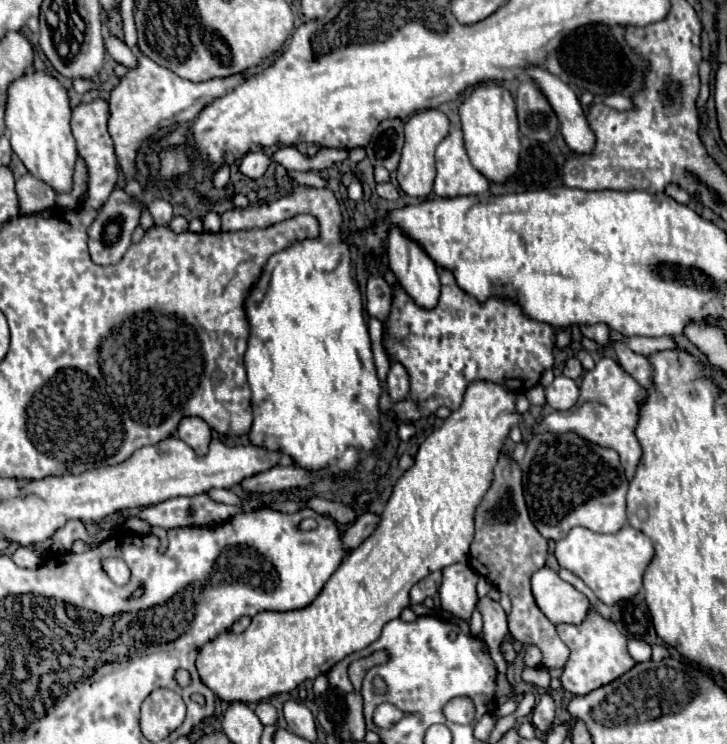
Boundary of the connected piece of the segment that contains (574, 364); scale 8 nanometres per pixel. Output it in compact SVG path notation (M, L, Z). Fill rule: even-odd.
M568 358L566 360L566 366L564 366L564 376L568 376L568 378L572 378L572 380L578 380L580 376L582 376L582 366L580 366L580 362L578 362L578 358Z

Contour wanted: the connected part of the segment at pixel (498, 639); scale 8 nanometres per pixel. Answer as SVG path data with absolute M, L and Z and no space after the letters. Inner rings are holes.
M486 596L478 600L478 610L482 612L482 618L484 618L484 630L482 630L484 642L492 650L498 650L500 644L508 636L508 618L506 618L504 610L500 608L500 604Z

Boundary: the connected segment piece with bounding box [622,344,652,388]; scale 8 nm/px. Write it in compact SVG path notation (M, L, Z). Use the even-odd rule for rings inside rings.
M622 344L622 368L642 386L642 388L650 388L650 364L644 356L634 354L626 344Z

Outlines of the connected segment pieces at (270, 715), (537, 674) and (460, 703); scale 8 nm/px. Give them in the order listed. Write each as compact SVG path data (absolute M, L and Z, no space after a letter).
M258 702L256 706L256 716L260 718L260 722L266 724L276 724L276 708L270 702Z
M524 666L522 680L532 682L532 684L544 688L544 690L550 690L550 674L544 668L528 668L528 666Z
M454 698L444 706L444 716L456 724L470 724L474 720L474 706L468 698Z

